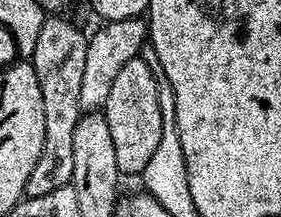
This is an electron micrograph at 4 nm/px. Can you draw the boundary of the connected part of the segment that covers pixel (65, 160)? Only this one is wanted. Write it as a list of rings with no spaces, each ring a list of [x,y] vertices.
[[[65,16],[46,17],[43,28],[39,28],[39,40],[35,40],[35,52],[31,65],[35,76],[39,80],[39,92],[43,92],[43,152],[39,152],[39,164],[31,176],[27,176],[25,198],[47,196],[47,192],[55,192],[59,188],[72,183],[74,171],[74,135],[76,125],[79,124],[83,111],[79,100],[79,91],[83,85],[83,64],[87,64],[87,44],[89,43],[86,31],[81,31],[73,22],[61,18]]]

